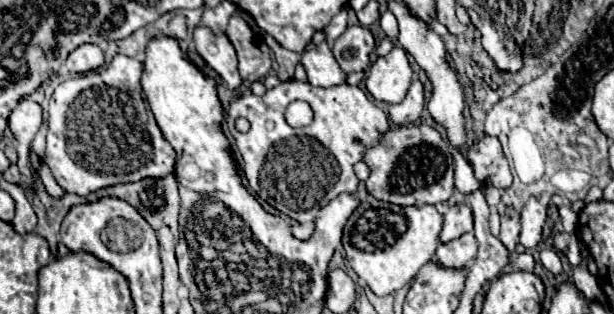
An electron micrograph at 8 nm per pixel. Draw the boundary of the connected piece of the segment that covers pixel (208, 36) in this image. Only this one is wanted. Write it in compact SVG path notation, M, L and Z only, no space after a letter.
M197 25L193 33L193 41L197 47L197 53L205 59L205 63L215 69L229 89L235 89L241 85L241 77L237 71L237 53L227 39L227 35L217 35L205 25Z

